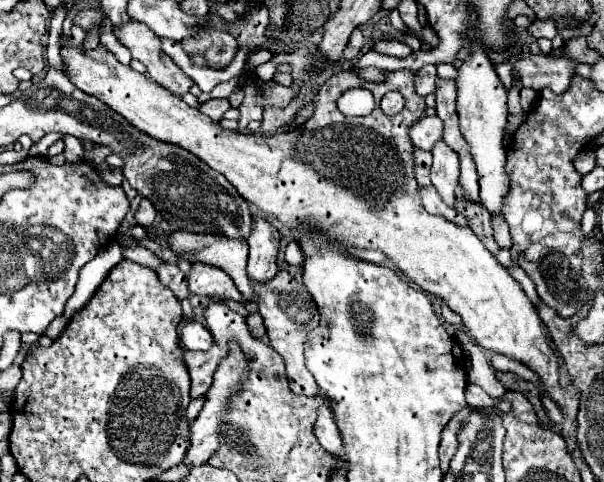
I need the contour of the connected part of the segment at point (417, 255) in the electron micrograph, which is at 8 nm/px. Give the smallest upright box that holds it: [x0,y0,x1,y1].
[60,36,578,418]

